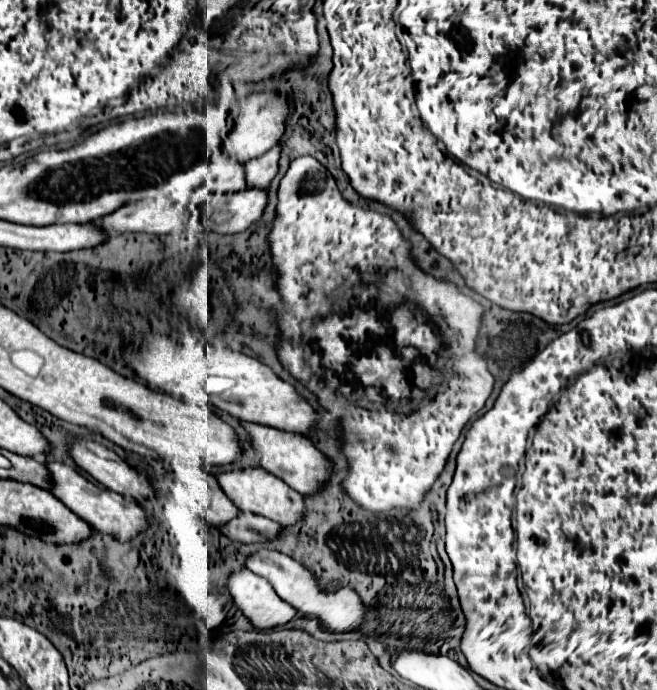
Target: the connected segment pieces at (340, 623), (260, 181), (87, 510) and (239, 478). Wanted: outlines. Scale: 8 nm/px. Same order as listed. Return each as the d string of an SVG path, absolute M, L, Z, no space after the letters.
M264 549L264 553L254 553L252 557L246 559L246 567L250 571L258 573L260 577L268 579L270 585L274 587L274 591L280 595L280 599L290 603L296 611L300 611L302 615L320 619L322 627L328 631L334 631L334 633L352 631L352 629L358 629L364 619L366 609L350 587L338 587L336 591L322 591L308 569L304 569L298 561L294 561L292 557L288 557L280 551Z
M276 145L268 153L248 161L244 165L244 177L246 177L246 187L248 189L264 189L272 181L272 177L278 171L278 157L280 157L280 147Z
M48 461L46 469L50 471L50 489L48 491L54 493L54 497L58 497L72 513L76 513L80 519L88 521L88 525L92 529L98 529L98 531L110 533L114 537L120 537L122 541L128 541L148 527L144 509L140 509L134 501L126 501L122 495L118 495L114 491L96 487L94 483L84 479L74 467L68 467L64 463Z
M244 467L244 469L230 469L216 475L222 491L228 499L242 511L252 511L256 515L268 517L280 525L292 525L304 515L304 499L298 491L288 487L280 477L268 473L262 467Z

